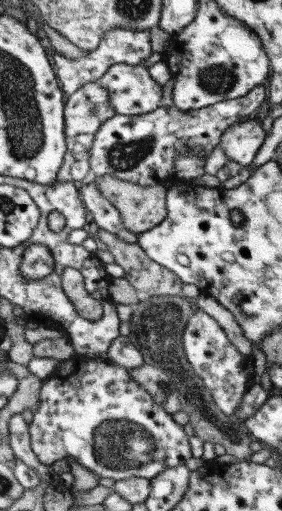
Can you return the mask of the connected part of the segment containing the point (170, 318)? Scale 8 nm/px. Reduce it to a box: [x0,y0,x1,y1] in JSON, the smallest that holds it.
[129,295,252,461]

